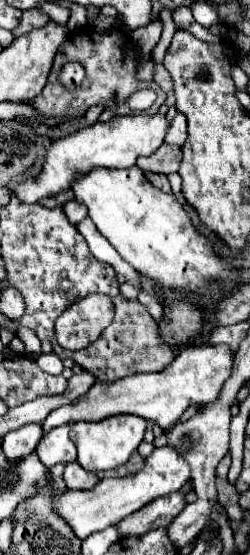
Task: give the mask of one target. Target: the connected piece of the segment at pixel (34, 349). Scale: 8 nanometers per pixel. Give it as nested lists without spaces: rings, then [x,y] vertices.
[[[20,327],[18,329],[18,337],[24,341],[24,345],[26,345],[26,355],[28,357],[38,357],[40,355],[40,339],[36,337],[36,333],[34,331],[30,331],[30,329],[26,329],[26,327]]]

